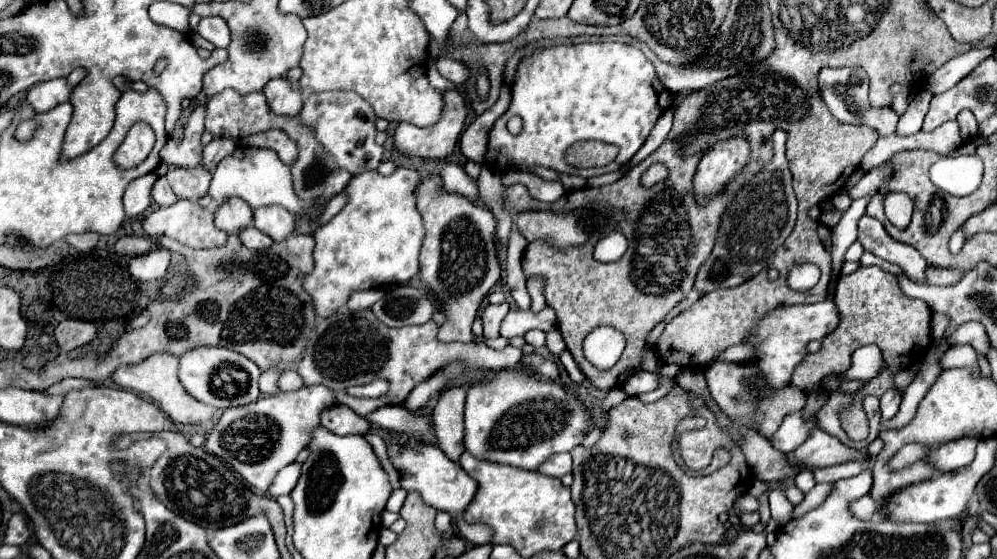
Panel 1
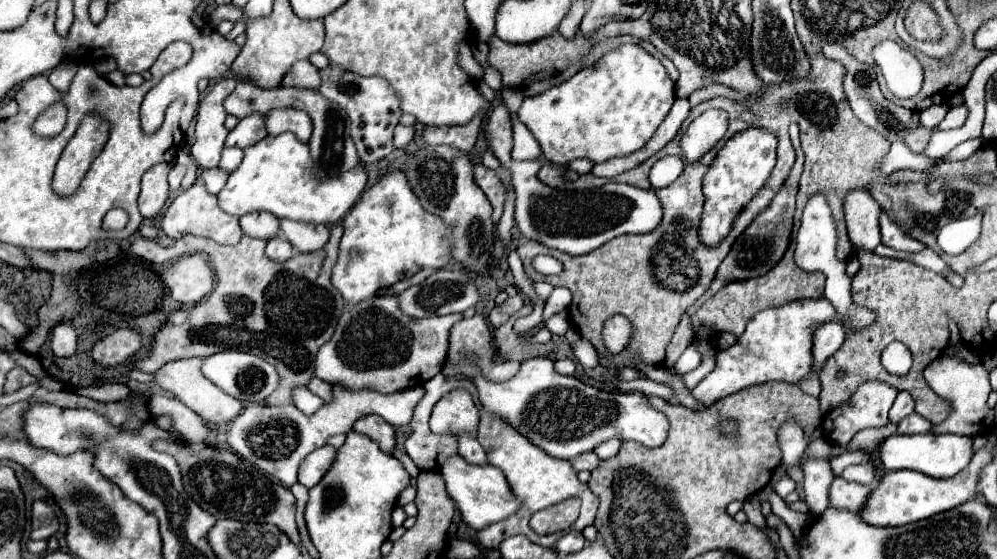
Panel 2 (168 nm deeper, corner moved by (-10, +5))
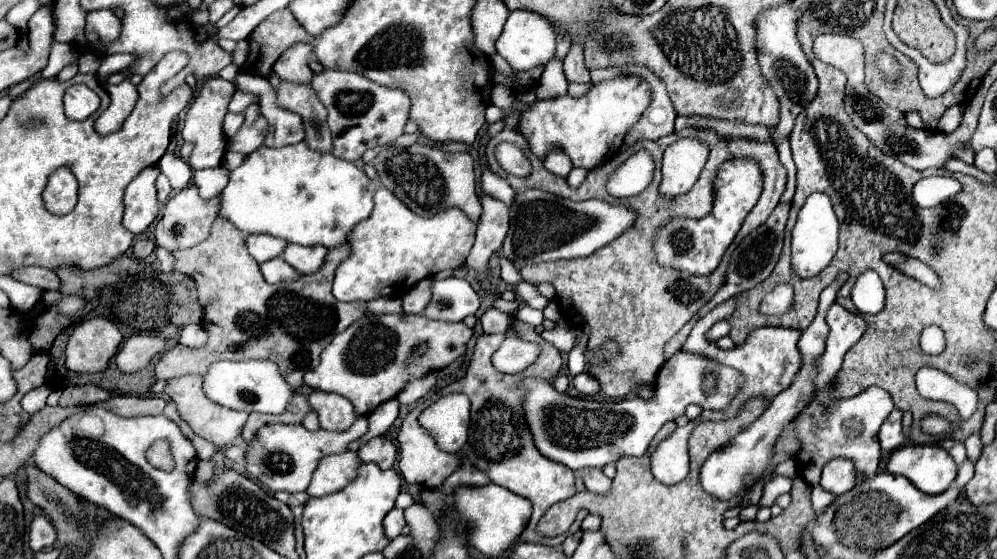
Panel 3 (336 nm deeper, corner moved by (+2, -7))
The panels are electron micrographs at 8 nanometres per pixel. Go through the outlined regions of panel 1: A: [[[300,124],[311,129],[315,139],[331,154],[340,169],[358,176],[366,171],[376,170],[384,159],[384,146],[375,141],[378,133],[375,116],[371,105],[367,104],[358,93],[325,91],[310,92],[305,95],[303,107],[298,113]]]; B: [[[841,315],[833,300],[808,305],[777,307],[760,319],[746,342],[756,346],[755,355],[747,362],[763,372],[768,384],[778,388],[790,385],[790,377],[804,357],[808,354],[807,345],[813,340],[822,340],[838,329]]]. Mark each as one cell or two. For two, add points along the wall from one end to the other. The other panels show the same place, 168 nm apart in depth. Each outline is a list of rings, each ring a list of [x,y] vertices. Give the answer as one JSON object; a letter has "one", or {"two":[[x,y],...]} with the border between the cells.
{"A":"one","B":"one"}

